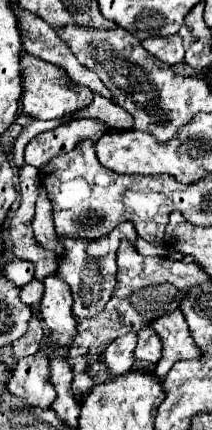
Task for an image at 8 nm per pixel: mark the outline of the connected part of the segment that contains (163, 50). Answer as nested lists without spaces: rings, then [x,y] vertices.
[[[166,36],[166,38],[146,38],[142,40],[142,46],[154,54],[158,60],[166,62],[166,64],[180,64],[184,62],[184,48],[180,42],[180,36]]]

